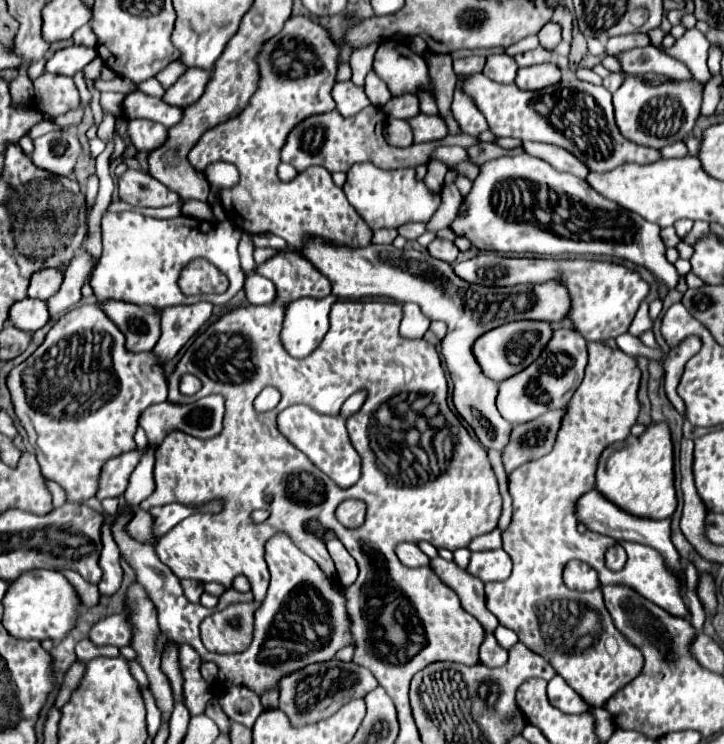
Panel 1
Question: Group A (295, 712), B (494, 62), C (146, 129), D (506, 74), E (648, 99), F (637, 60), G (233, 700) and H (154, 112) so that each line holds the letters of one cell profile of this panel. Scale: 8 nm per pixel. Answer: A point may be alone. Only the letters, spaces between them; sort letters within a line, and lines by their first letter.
A
B D
C
E
F
G
H

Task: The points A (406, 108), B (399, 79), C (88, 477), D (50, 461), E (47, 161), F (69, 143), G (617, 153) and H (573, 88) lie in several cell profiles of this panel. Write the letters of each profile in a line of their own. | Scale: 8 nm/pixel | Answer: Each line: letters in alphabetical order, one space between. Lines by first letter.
A
B
C D
E F
G H

